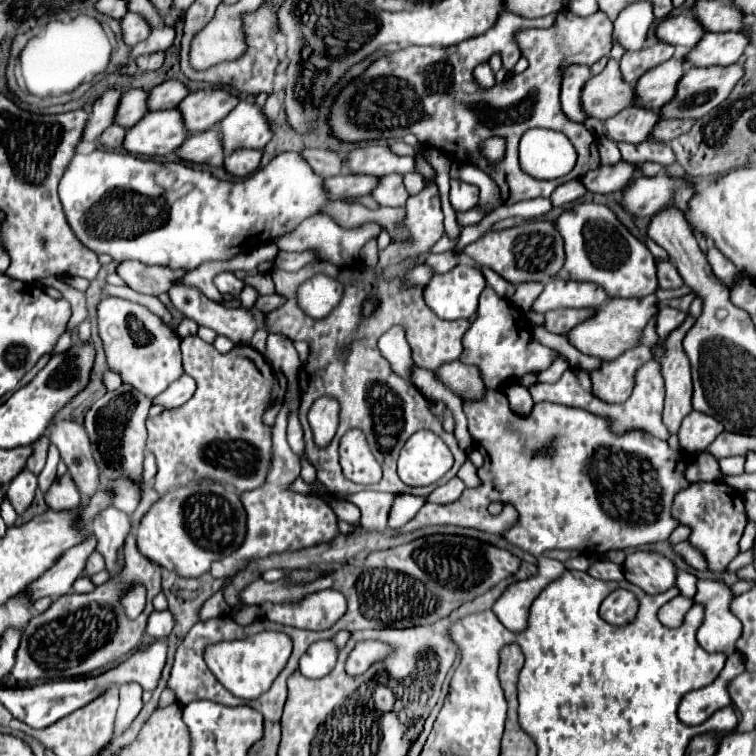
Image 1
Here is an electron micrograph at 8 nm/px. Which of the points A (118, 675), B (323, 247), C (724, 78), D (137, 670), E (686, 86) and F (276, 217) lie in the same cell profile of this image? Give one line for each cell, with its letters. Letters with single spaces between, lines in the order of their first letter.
A D
B
C E
F

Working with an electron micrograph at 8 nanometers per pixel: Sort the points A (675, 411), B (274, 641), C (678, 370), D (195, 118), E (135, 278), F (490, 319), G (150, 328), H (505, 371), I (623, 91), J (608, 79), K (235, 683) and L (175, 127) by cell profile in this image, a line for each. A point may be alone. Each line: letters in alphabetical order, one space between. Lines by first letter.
A C
B K
D
E
F H
G
I J
L

